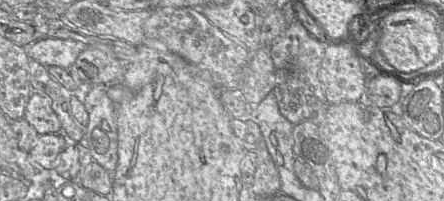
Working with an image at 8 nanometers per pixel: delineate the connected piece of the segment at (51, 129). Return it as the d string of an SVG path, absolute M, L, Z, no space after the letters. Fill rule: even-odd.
M32 92L24 119L27 120L39 135L62 132L61 122L52 109L48 98L39 92Z

